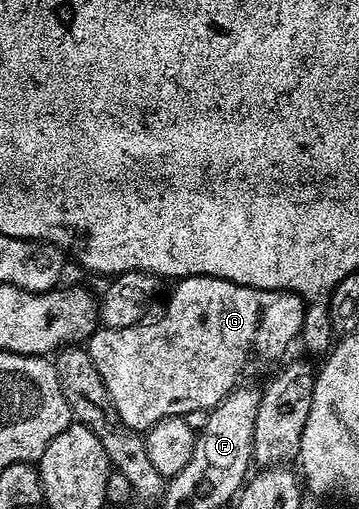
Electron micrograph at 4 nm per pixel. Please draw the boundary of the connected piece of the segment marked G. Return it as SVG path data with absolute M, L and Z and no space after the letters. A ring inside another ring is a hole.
M185 276L178 281L167 304L167 313L152 324L140 322L128 328L100 327L85 347L109 390L111 407L121 422L136 432L146 433L161 418L188 416L193 410L216 408L234 388L240 387L251 351L259 356L279 356L300 339L303 330L304 297L294 292L250 288L216 276Z

